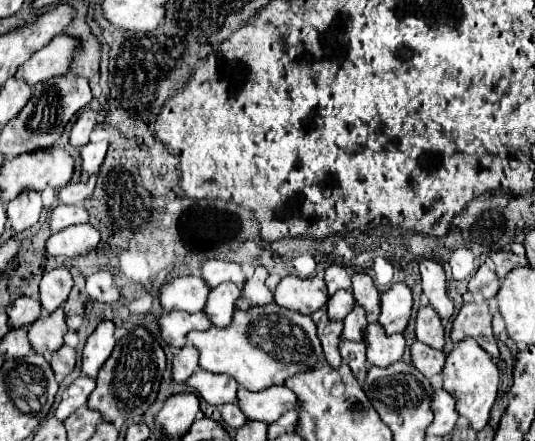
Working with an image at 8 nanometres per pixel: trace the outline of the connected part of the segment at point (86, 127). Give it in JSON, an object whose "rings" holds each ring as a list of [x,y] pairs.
{"rings":[[[85,109],[85,111],[79,115],[77,123],[75,123],[73,129],[71,129],[71,145],[79,145],[79,147],[81,147],[81,145],[89,143],[89,135],[91,135],[93,127],[99,123],[97,117],[99,117],[99,113],[93,111],[93,109]]]}

